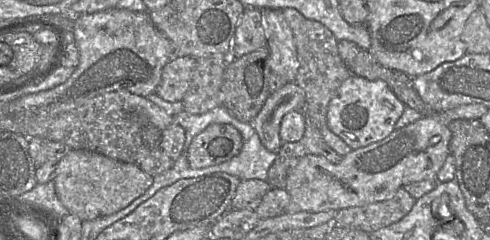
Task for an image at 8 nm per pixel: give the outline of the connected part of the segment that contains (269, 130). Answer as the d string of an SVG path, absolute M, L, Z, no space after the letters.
M287 82L268 96L253 120L255 131L266 149L279 152L282 144L279 134L282 118L296 110L297 106L303 106L305 99L305 91L295 82Z

